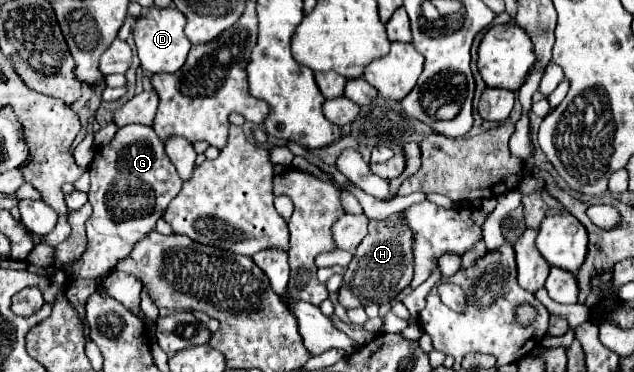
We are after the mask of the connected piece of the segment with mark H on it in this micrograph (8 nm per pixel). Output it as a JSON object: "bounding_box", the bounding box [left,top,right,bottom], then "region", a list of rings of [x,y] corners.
{"bounding_box":[339,215,413,309],"region":[[[395,215],[385,221],[369,221],[369,233],[359,243],[353,261],[343,277],[343,287],[339,289],[339,303],[345,309],[365,307],[371,303],[381,305],[383,293],[399,293],[413,279],[413,235]]]}

